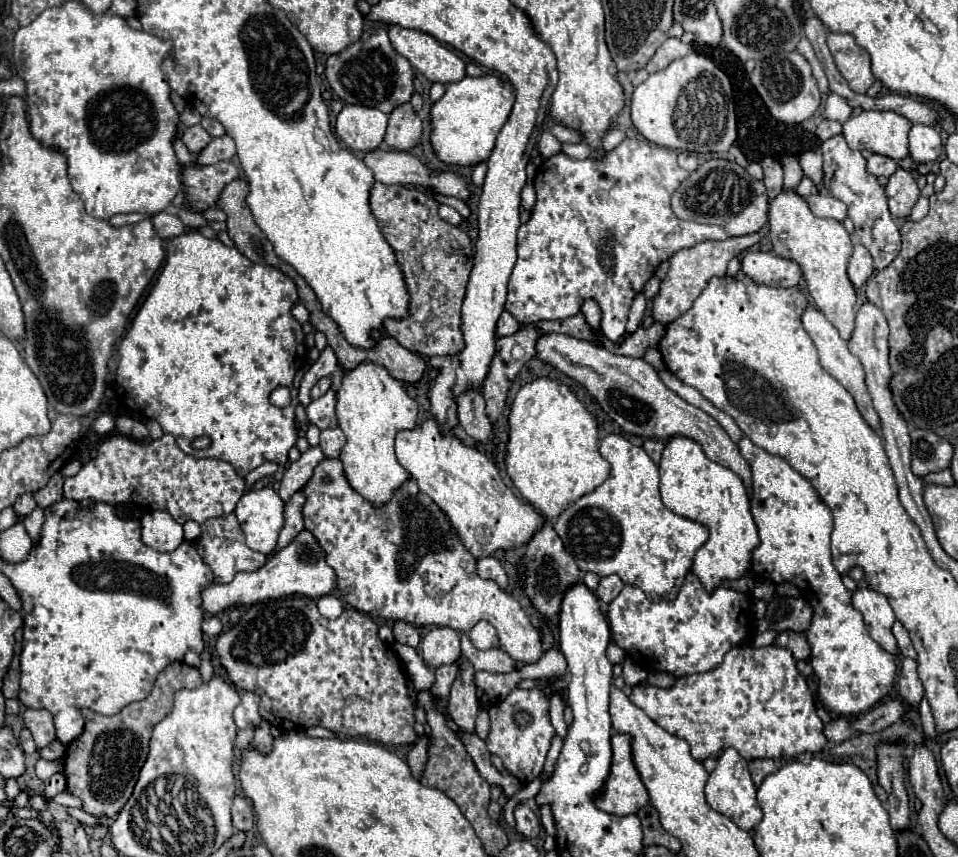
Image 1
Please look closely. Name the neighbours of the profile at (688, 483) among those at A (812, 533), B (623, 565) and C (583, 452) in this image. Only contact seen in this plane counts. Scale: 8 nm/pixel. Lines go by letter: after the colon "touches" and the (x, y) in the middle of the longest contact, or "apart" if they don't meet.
A: touches (757, 531)
B: touches (682, 516)
C: apart

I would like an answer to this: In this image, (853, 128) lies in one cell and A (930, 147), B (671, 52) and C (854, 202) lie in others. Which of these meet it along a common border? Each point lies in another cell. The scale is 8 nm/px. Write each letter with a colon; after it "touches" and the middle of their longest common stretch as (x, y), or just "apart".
A: touches (908, 140)
B: apart
C: touches (848, 145)

